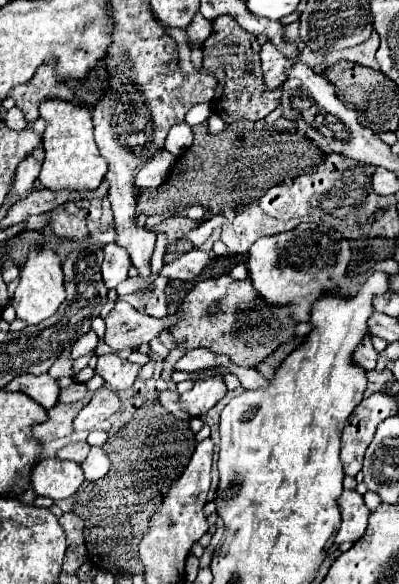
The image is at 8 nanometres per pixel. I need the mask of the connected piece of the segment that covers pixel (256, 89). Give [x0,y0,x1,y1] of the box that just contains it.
[204,16,280,124]

